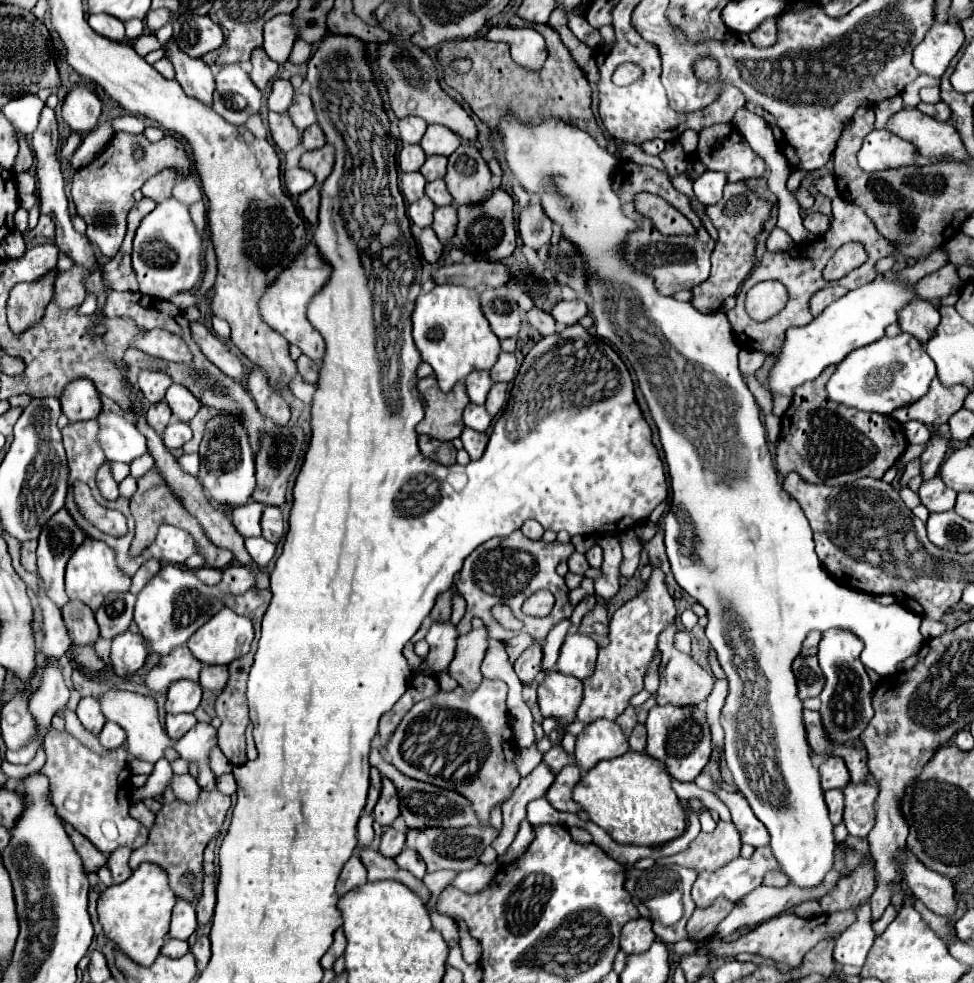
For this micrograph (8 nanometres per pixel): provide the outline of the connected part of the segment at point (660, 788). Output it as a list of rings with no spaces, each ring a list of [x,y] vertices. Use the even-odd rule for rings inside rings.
[[[626,751],[620,757],[598,761],[574,787],[574,801],[616,843],[660,847],[686,831],[686,809],[670,787],[666,765],[648,753]]]

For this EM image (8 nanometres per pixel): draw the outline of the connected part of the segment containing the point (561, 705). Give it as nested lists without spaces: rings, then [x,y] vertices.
[[[556,671],[544,673],[544,681],[538,685],[538,705],[542,717],[550,717],[560,725],[570,725],[576,719],[576,711],[582,701],[582,683]]]

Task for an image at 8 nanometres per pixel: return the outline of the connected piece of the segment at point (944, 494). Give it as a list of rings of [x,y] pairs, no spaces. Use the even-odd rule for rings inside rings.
[[[934,477],[930,481],[924,481],[918,489],[918,495],[922,499],[922,505],[930,513],[950,511],[956,503],[956,491],[948,489],[940,477]]]

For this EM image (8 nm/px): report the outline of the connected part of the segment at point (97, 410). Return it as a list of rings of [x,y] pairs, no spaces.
[[[90,379],[72,381],[60,397],[62,413],[70,421],[90,421],[102,413],[100,393]]]

